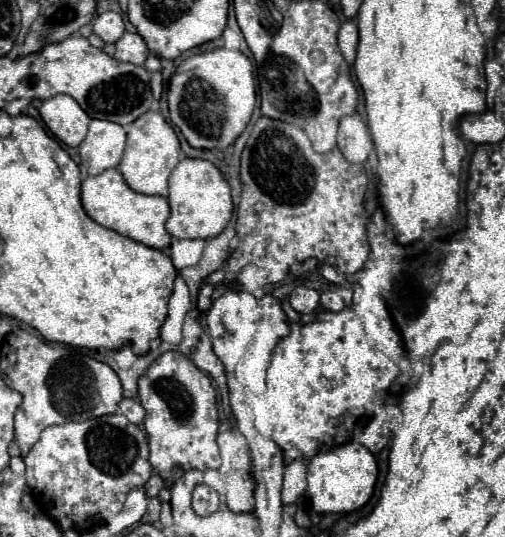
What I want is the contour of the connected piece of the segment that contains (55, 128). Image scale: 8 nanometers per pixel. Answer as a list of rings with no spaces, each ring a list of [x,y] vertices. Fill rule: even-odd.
[[[56,95],[40,105],[40,117],[46,127],[62,143],[76,147],[88,131],[88,115],[68,95]]]

